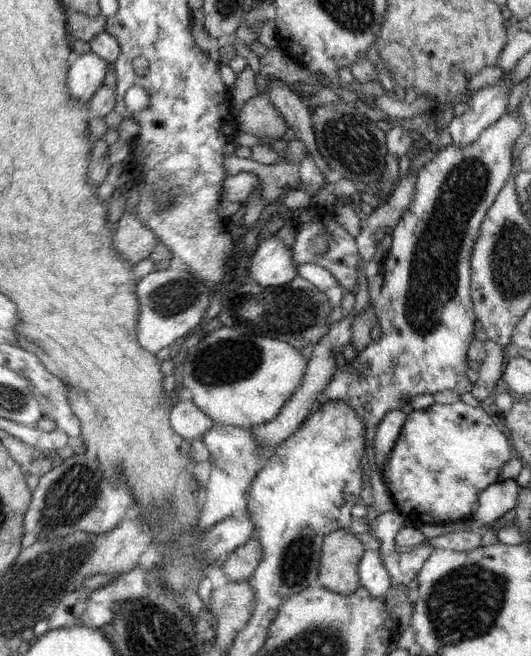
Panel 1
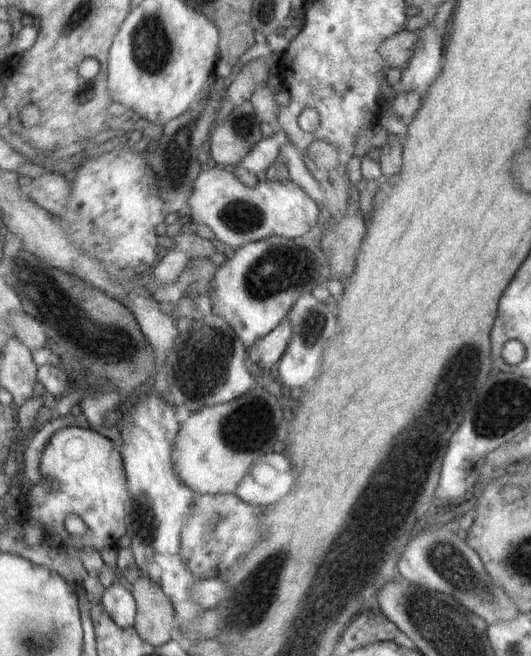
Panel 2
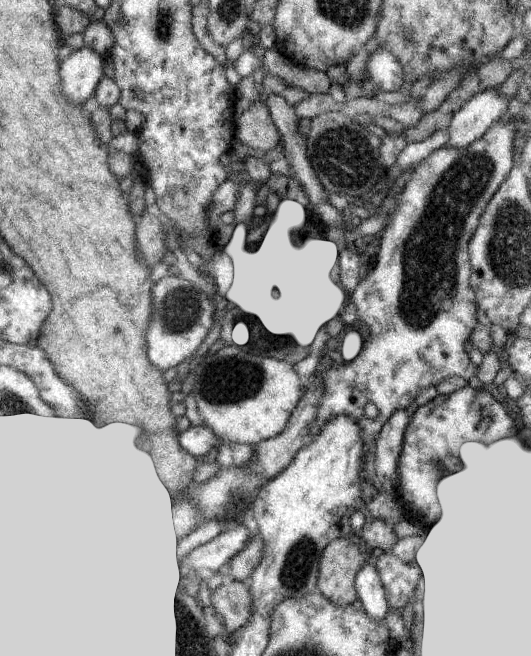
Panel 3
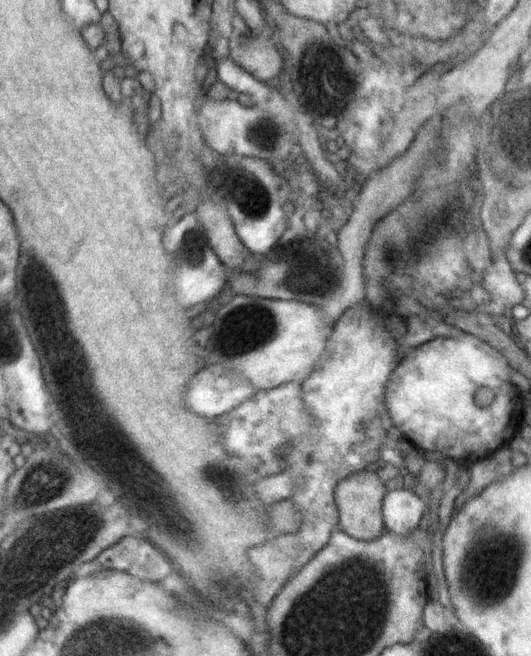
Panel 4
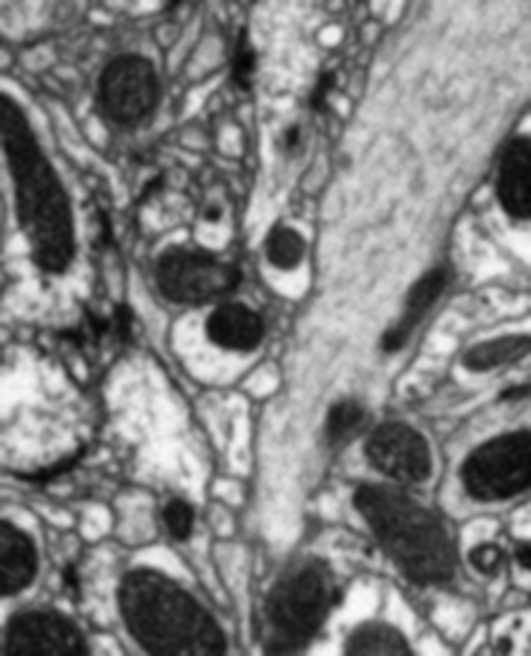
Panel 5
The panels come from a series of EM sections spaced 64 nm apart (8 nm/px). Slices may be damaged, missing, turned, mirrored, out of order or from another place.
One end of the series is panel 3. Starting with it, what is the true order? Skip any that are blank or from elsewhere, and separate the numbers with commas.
3, 1, 5, 4, 2

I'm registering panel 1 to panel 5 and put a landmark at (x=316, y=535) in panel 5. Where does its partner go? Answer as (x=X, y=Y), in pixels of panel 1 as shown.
(x=138, y=583)

